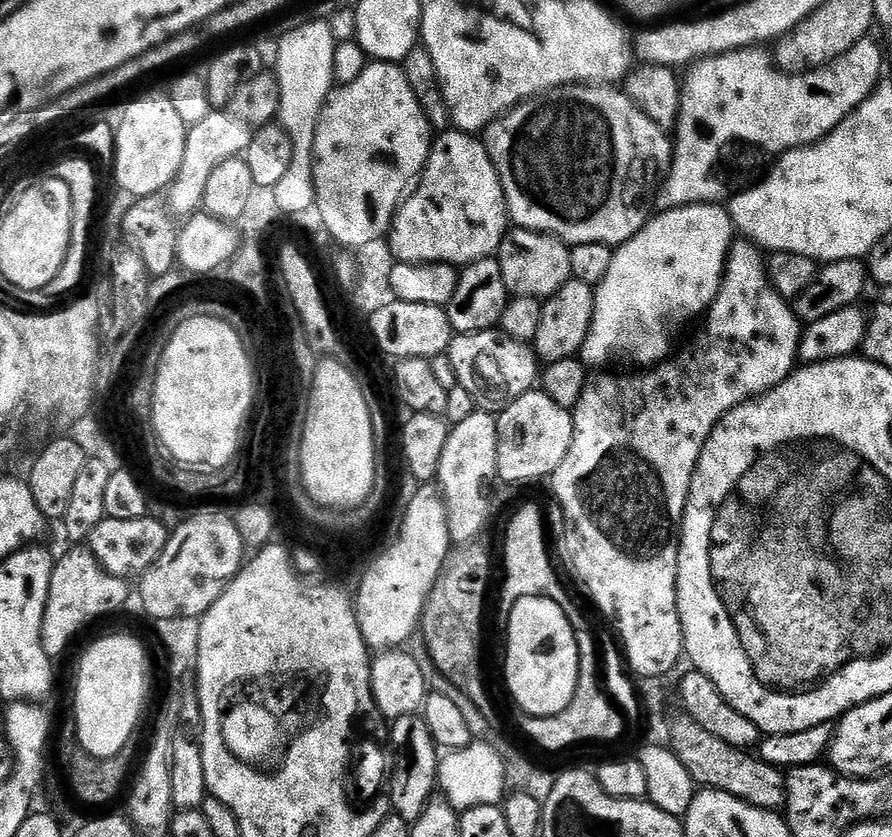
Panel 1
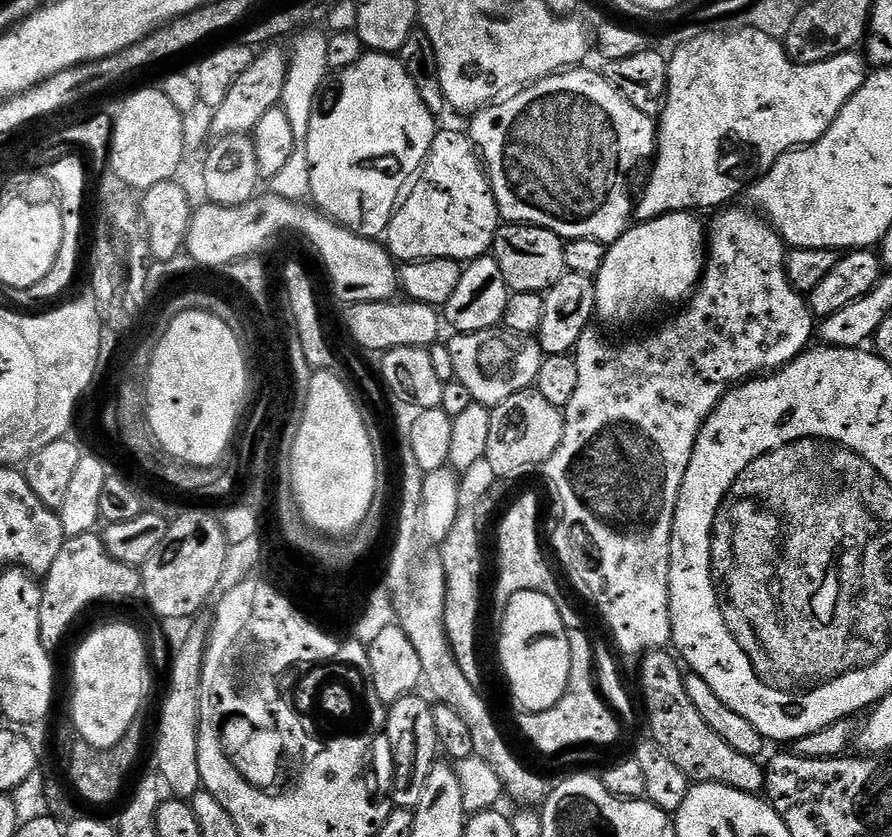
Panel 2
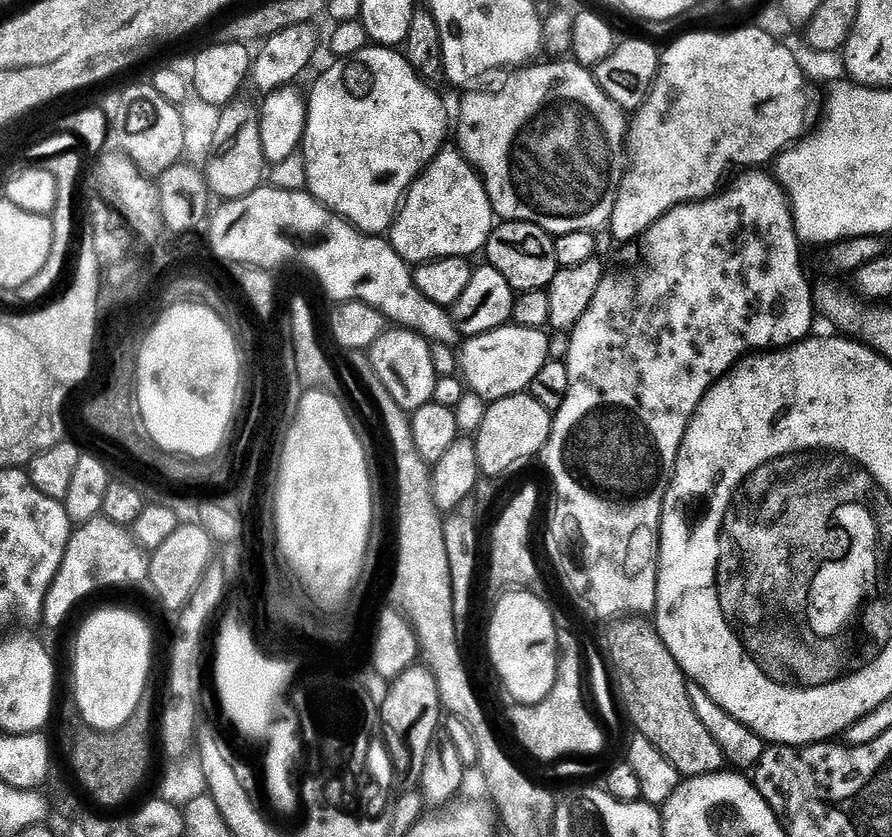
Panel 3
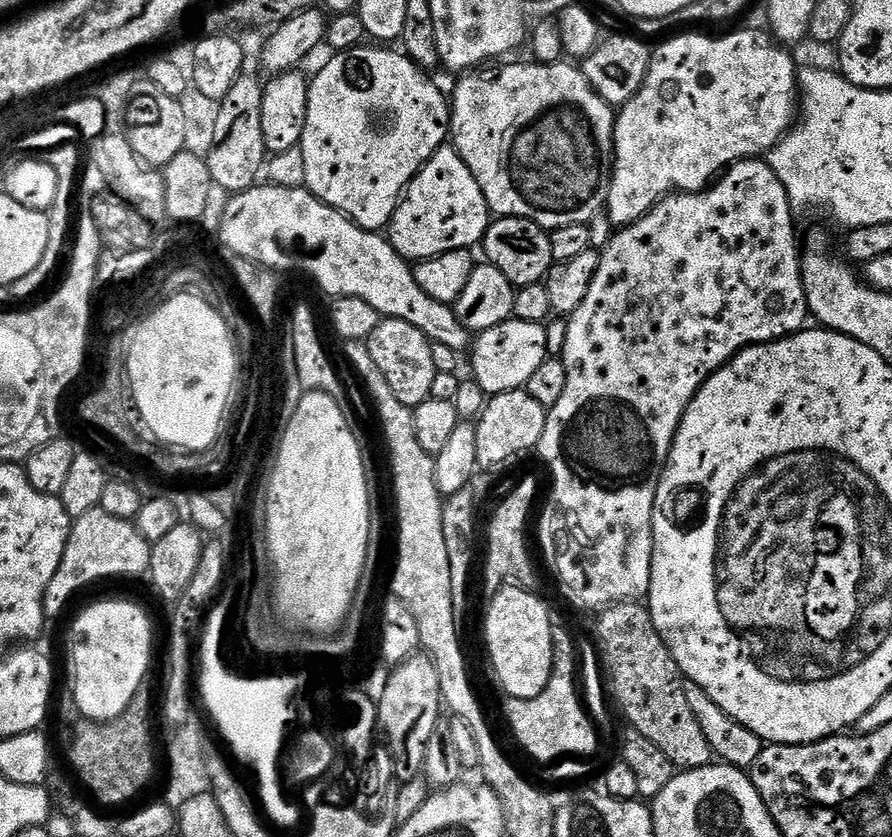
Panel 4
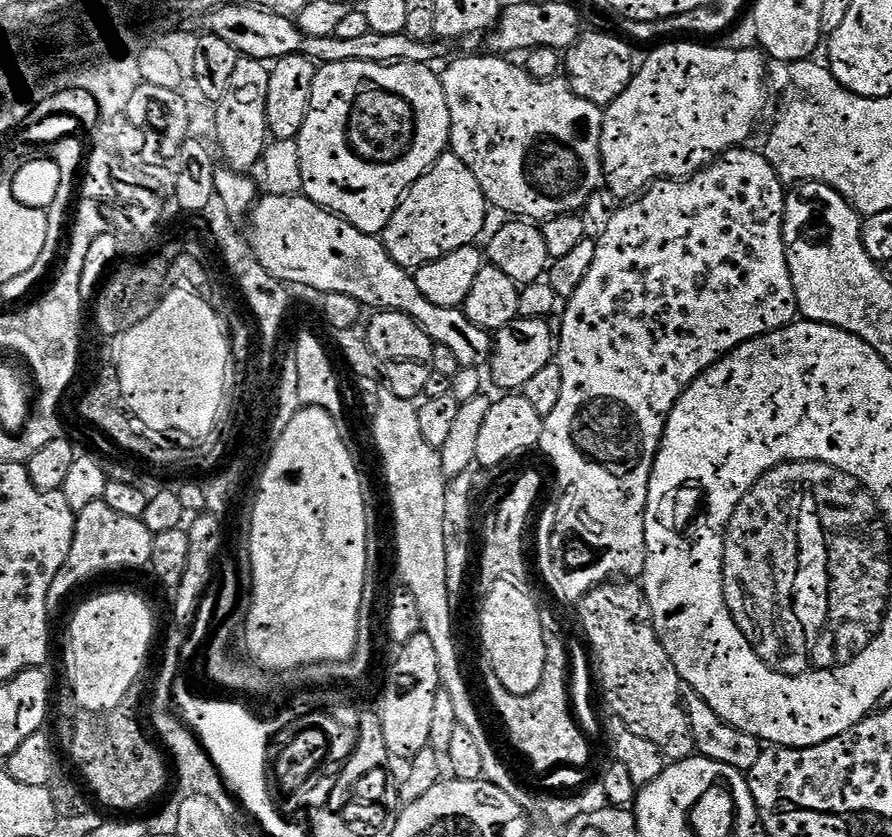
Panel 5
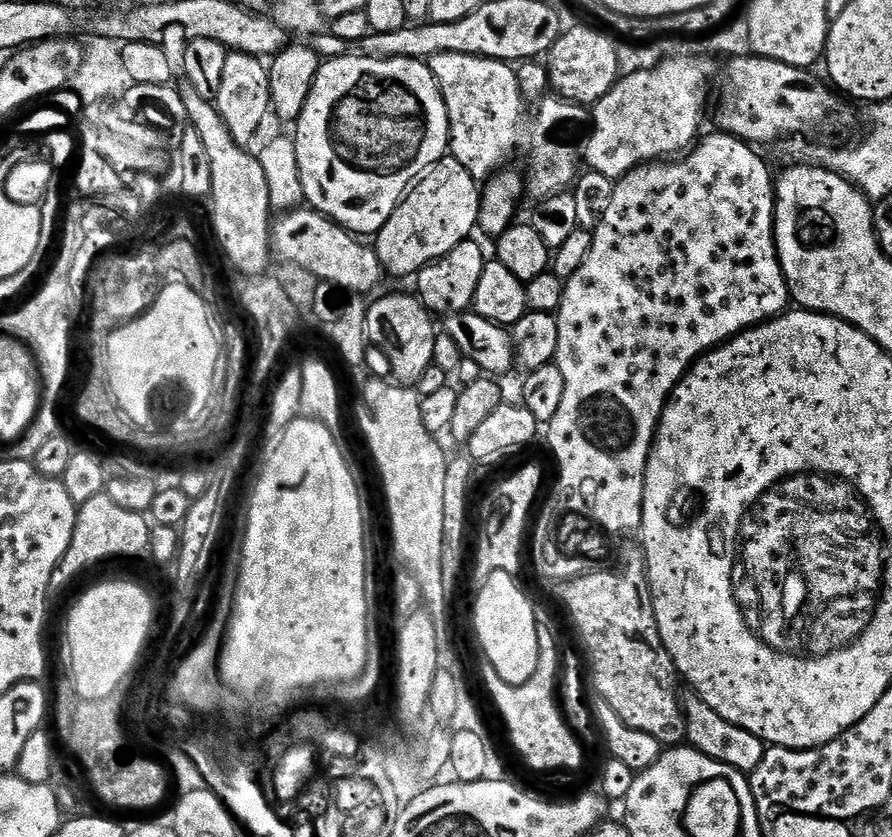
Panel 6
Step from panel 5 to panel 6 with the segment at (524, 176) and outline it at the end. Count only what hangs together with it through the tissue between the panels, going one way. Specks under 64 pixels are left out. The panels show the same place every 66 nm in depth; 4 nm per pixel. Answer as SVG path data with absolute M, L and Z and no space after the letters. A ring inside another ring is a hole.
M473 56L471 60L452 60L452 76L448 76L452 92L448 92L448 147L451 159L462 162L477 182L487 181L503 165L516 144L516 131L520 128L520 111L526 105L519 88L517 69L502 60L488 60L485 56Z

